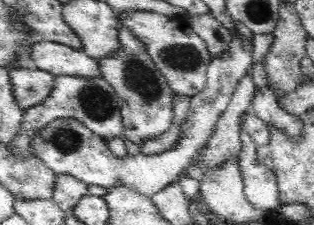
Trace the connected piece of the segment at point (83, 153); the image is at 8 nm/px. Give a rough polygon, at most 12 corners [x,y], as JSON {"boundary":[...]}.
{"boundary":[[255,34],[231,39],[189,97],[177,141],[116,156],[81,120],[54,120],[33,142],[57,175],[151,200],[200,155],[237,82]]}

